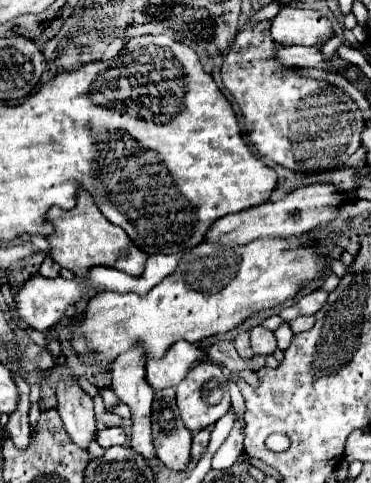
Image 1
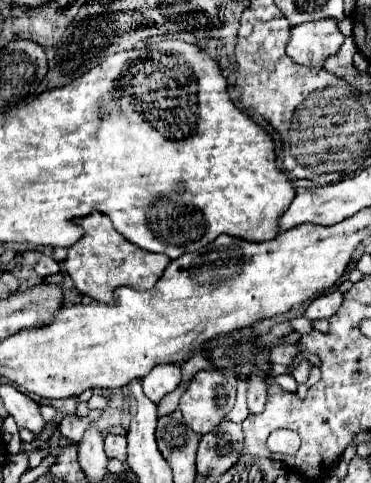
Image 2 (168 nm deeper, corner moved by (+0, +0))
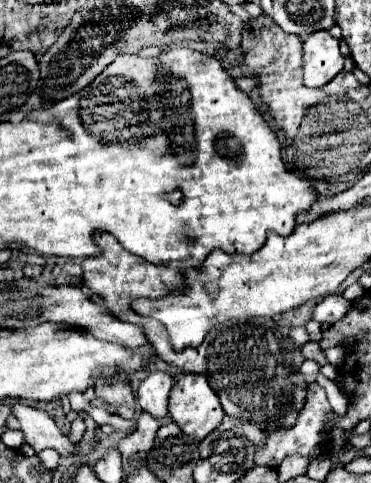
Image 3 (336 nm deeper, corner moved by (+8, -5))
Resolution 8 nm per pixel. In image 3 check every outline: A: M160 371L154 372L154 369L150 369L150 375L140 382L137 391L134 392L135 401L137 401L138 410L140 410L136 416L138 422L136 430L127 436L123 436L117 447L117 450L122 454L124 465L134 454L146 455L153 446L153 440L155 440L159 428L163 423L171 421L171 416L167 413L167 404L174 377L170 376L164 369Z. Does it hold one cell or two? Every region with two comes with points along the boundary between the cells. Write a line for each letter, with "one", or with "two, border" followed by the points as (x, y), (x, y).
A: two, border (140, 411), (147, 411), (155, 417), (161, 417), (167, 413)

